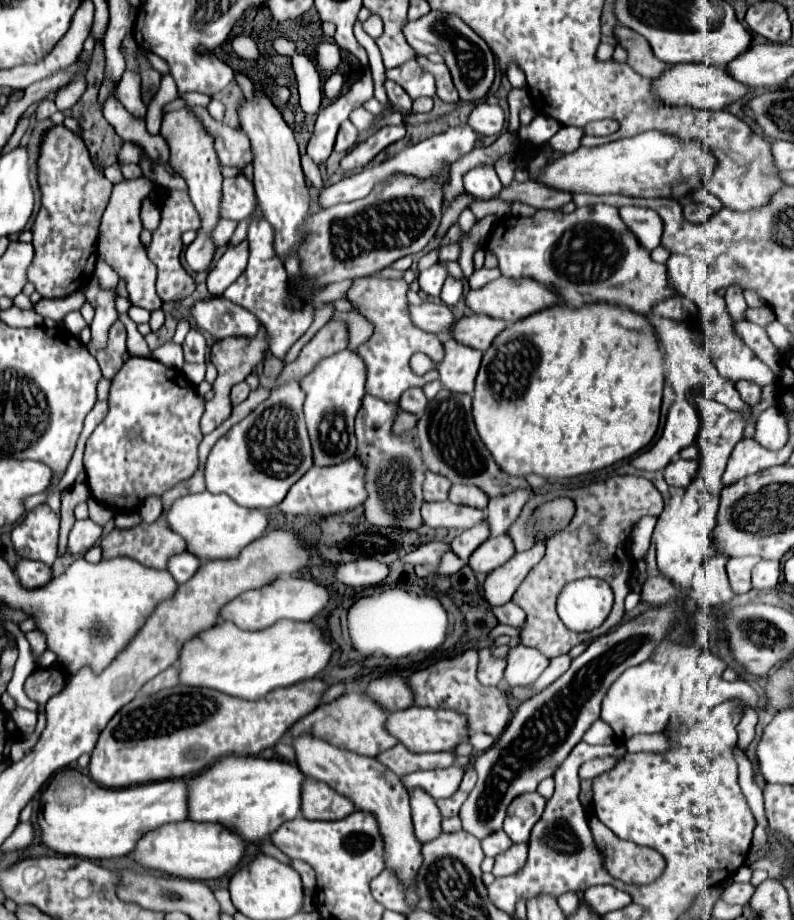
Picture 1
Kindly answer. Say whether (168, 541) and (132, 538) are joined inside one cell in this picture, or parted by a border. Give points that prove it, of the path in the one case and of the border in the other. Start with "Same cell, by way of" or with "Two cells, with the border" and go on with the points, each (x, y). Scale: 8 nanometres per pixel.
Same cell, by way of (152, 533)

